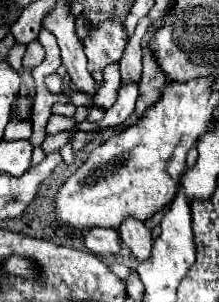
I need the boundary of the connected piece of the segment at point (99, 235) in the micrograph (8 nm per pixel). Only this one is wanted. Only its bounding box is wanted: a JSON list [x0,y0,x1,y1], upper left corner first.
[84,228,122,256]

